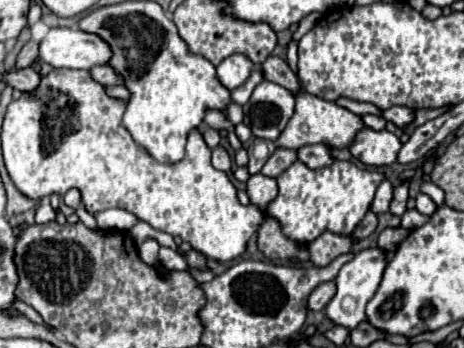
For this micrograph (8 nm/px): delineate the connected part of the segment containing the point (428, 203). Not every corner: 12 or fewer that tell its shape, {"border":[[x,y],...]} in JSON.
{"border":[[418,193],[416,209],[424,215],[436,211],[436,203],[428,195]]}

